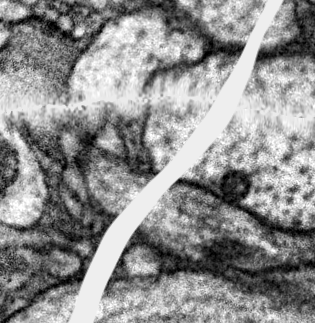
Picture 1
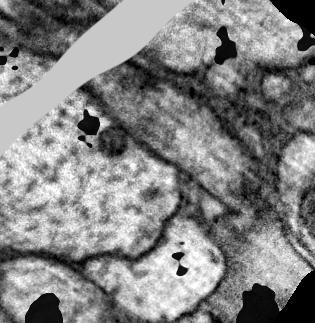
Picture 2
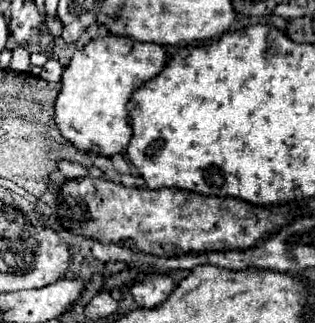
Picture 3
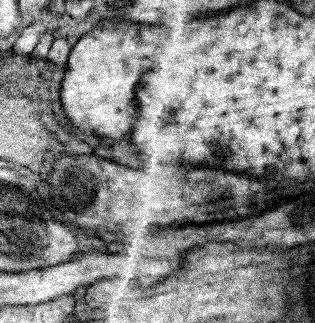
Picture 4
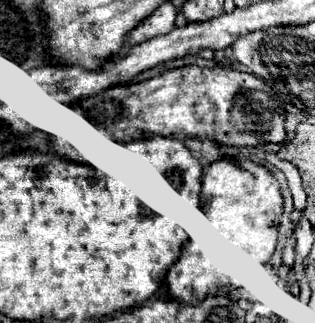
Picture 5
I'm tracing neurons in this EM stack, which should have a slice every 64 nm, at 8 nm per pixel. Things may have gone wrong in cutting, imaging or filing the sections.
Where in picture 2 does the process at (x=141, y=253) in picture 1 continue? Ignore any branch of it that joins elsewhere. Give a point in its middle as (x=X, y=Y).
(x=224, y=79)

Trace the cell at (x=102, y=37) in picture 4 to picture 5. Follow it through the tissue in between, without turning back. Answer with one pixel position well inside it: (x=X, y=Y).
(x=240, y=205)

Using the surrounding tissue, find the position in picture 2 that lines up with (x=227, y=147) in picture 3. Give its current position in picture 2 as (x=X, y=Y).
(x=91, y=158)

